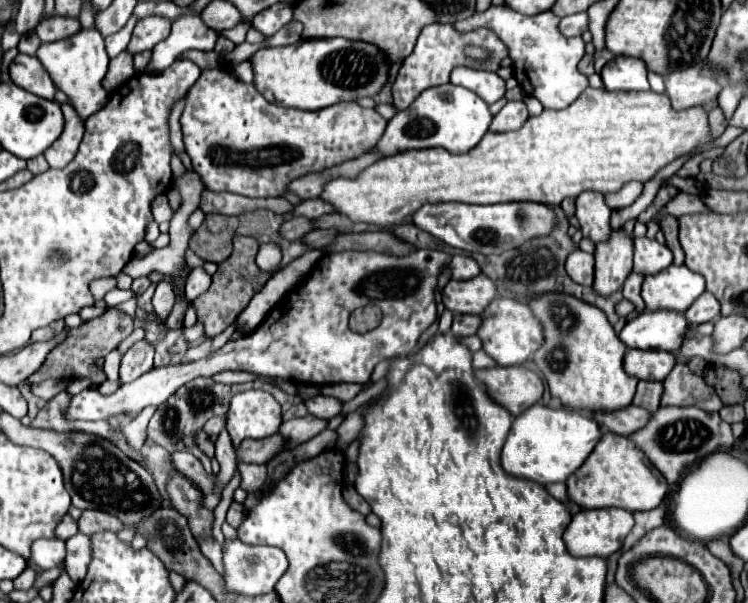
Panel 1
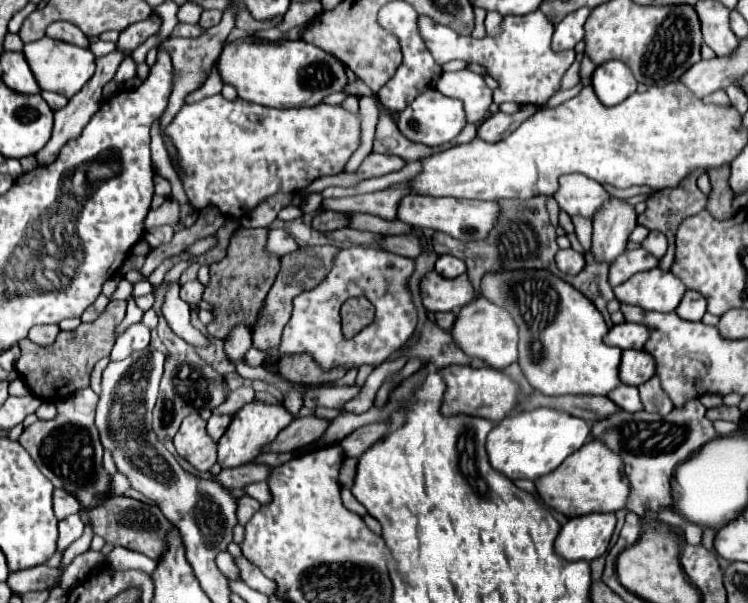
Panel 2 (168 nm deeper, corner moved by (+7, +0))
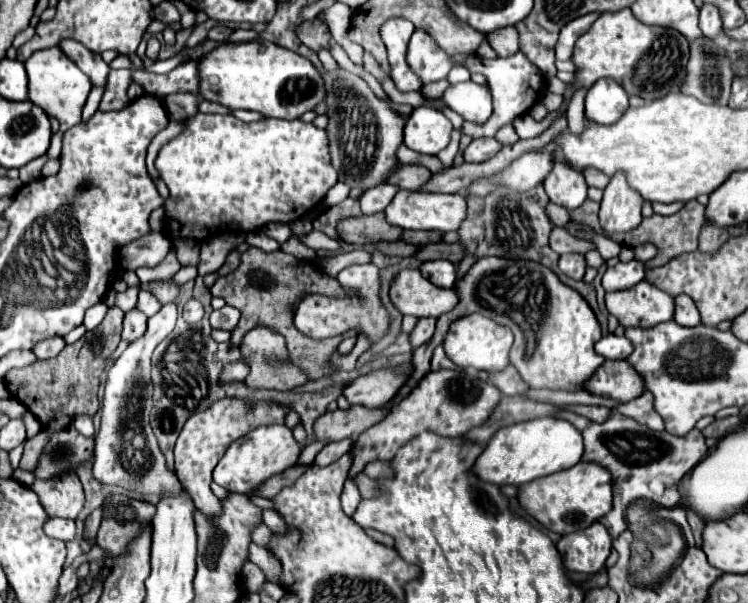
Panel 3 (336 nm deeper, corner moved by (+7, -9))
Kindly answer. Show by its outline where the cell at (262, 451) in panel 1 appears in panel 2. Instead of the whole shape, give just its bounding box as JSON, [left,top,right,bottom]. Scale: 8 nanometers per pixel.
[262,416,328,452]

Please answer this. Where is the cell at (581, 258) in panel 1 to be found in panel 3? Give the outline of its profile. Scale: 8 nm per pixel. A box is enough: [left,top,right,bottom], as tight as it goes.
[560,253,586,279]

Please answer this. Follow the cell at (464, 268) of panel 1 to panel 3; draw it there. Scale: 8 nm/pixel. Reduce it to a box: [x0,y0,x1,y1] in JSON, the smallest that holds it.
[420,261,456,289]

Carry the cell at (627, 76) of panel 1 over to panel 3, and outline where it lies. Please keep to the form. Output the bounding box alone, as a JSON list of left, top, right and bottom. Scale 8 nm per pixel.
[584,79,628,125]

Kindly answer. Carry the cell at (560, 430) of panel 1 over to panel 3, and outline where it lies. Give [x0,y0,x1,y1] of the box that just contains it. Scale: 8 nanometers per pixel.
[472,417,584,485]

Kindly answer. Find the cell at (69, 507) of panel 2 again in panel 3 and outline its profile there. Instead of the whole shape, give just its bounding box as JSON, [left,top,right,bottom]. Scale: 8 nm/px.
[30,473,84,519]

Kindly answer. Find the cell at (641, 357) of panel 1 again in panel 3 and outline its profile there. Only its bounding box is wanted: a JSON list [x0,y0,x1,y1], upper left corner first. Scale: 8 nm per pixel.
[584,361,644,403]

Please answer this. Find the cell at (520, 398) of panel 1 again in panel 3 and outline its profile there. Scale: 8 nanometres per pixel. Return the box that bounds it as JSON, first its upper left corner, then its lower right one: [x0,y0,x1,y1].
[340,371,500,515]

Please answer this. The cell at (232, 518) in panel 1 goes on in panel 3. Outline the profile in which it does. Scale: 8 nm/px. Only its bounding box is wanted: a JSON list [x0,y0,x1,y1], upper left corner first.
[250,545,282,585]

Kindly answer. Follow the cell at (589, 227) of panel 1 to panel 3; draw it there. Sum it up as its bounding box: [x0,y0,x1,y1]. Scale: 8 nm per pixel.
[542,149,588,209]

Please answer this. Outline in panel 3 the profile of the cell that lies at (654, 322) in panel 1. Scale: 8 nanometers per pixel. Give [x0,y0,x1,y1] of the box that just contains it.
[596,335,632,359]

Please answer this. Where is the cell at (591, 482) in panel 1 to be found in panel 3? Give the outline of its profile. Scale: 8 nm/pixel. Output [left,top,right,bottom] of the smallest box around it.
[518,463,612,535]

